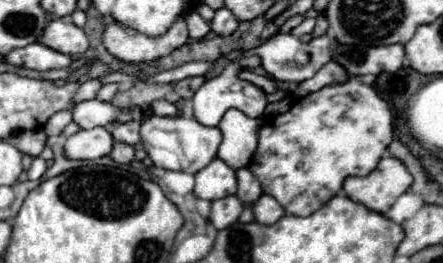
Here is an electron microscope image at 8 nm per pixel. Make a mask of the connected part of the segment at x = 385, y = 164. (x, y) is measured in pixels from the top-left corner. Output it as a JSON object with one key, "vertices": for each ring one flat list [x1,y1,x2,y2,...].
{"vertices":[[383,156,379,166,365,178,347,178,345,194,367,208,385,214,389,206,411,186,413,178,397,158]]}

